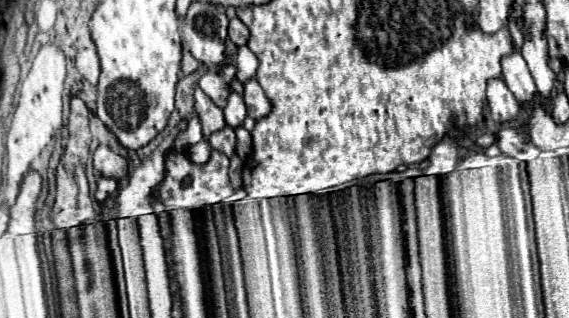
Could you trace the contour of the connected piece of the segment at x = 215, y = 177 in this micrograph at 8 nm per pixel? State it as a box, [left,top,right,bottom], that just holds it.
[160,150,234,212]

